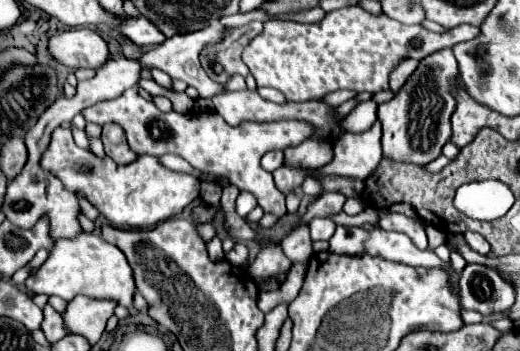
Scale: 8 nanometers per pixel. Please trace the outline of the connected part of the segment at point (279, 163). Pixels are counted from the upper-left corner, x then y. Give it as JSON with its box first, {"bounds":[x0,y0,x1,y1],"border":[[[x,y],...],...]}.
{"bounds":[261,149,285,171],"border":[[[277,149],[277,151],[267,151],[265,155],[263,155],[263,159],[261,159],[261,167],[265,169],[265,171],[275,171],[275,169],[279,169],[279,167],[283,167],[285,165],[285,157],[283,157],[283,151],[281,149]]]}

